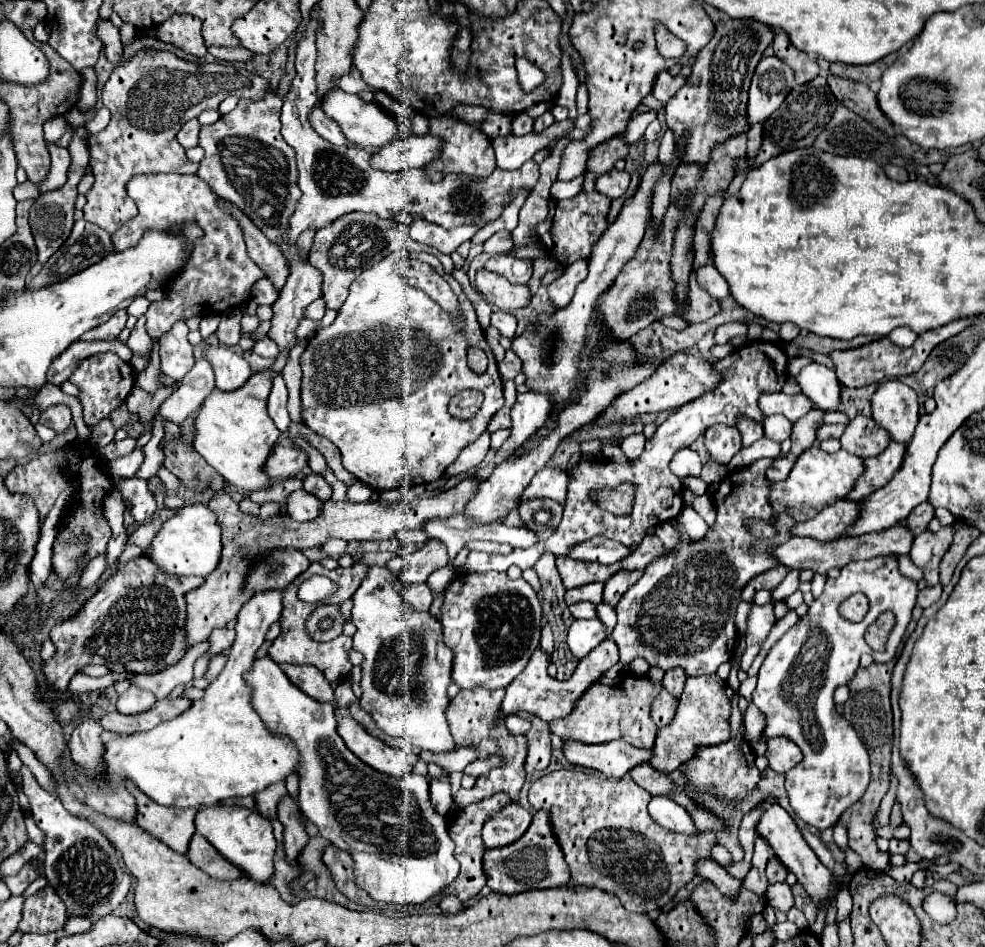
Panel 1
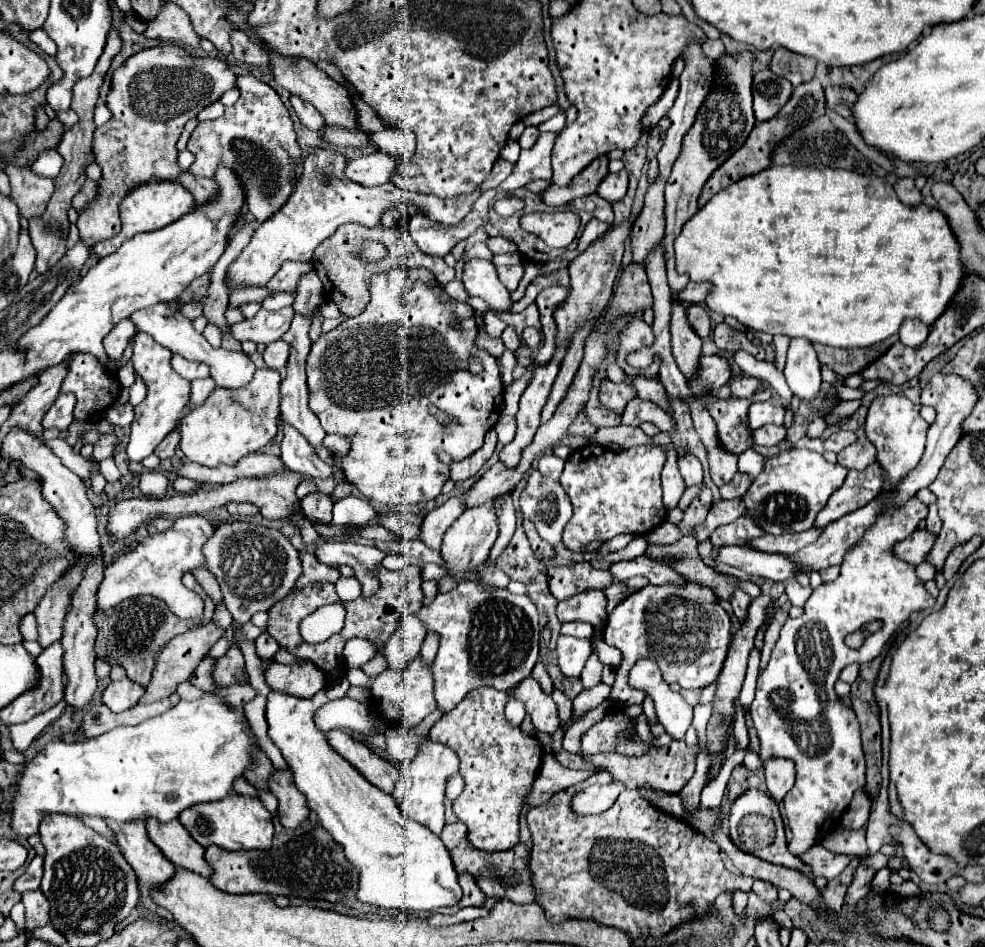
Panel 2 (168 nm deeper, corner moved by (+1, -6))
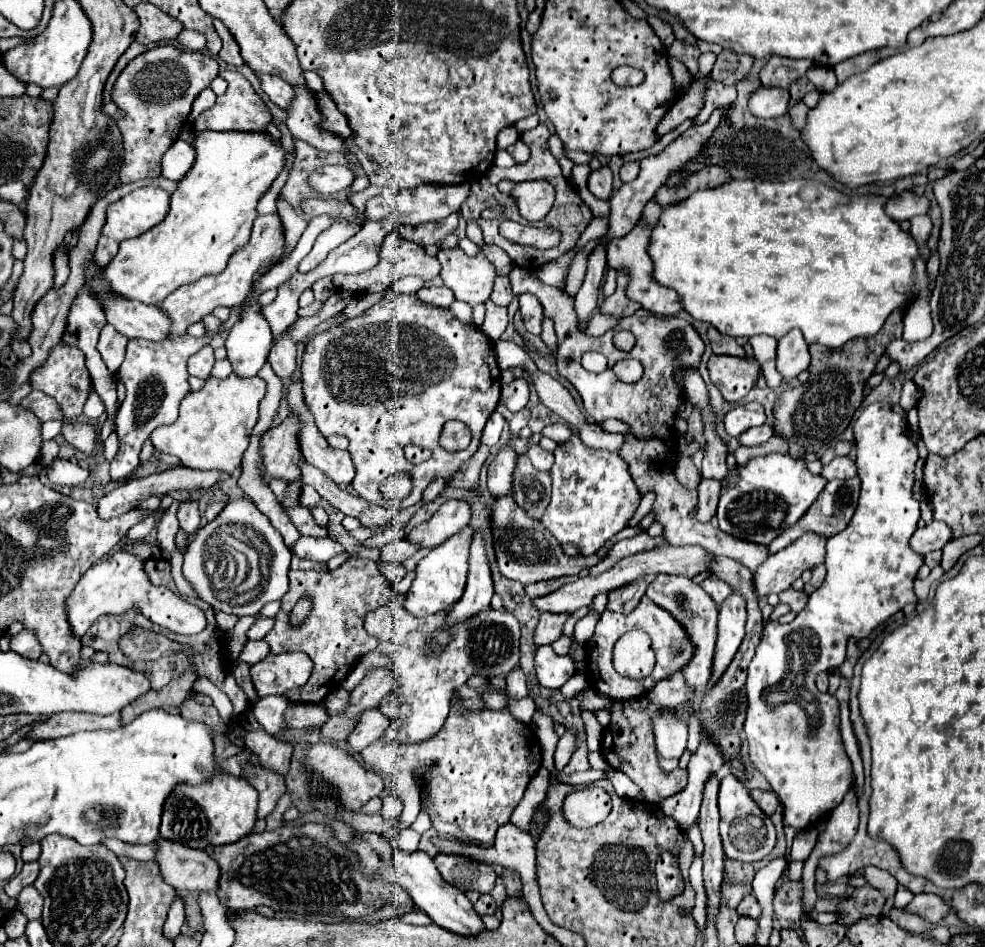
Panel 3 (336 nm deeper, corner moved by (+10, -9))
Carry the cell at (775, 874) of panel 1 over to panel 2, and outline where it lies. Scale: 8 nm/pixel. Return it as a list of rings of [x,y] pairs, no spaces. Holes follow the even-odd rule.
[[[756,881],[756,883],[752,885],[752,891],[754,891],[760,899],[764,899],[766,903],[774,903],[774,901],[778,899],[778,889],[772,887],[770,883],[764,883],[764,881]]]

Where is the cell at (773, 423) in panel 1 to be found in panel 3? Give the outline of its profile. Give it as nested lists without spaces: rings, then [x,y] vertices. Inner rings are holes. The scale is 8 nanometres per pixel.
[[[763,424],[763,426],[757,426],[757,428],[751,428],[749,432],[743,432],[739,436],[739,442],[743,446],[759,446],[759,444],[765,444],[769,438],[773,436],[773,428]]]

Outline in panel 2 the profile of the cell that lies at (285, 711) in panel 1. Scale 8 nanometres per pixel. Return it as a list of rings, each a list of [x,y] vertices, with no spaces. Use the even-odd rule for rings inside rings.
[[[342,675],[340,683],[326,685],[310,699],[270,691],[266,707],[270,739],[282,751],[294,773],[296,787],[306,795],[308,807],[316,811],[320,825],[344,847],[346,857],[360,871],[358,899],[362,903],[412,911],[434,911],[438,907],[458,905],[462,889],[440,837],[428,827],[402,817],[392,795],[366,783],[348,761],[326,745],[324,733],[314,725],[316,709],[322,707],[322,703],[344,697],[348,687],[348,679]]]

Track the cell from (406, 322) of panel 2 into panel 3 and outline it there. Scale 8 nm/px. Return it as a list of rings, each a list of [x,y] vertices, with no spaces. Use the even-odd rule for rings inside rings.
[[[387,288],[383,298],[359,318],[345,320],[343,324],[333,326],[307,342],[301,360],[301,382],[305,402],[315,416],[319,432],[323,436],[343,434],[349,438],[349,454],[355,466],[351,488],[367,502],[383,508],[393,506],[393,500],[383,498],[379,492],[381,482],[389,476],[399,472],[407,472],[411,476],[413,490],[401,500],[405,508],[417,504],[423,490],[435,478],[451,478],[463,466],[463,462],[477,452],[483,426],[497,408],[501,394],[501,370],[495,360],[493,344],[479,328],[461,324],[447,308],[419,304],[415,296],[399,294],[393,288]],[[447,420],[461,420],[469,424],[473,432],[469,448],[461,452],[447,452],[439,446],[439,434]],[[407,444],[425,446],[433,452],[433,456],[415,466],[403,456],[403,448]]]

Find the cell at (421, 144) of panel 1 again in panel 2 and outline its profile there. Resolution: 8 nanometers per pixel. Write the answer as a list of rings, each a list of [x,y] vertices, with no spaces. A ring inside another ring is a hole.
[[[376,151],[376,153],[364,155],[360,159],[348,161],[346,163],[346,177],[350,177],[350,181],[354,181],[354,183],[362,183],[364,187],[384,185],[390,181],[398,163],[400,163],[398,159]]]

